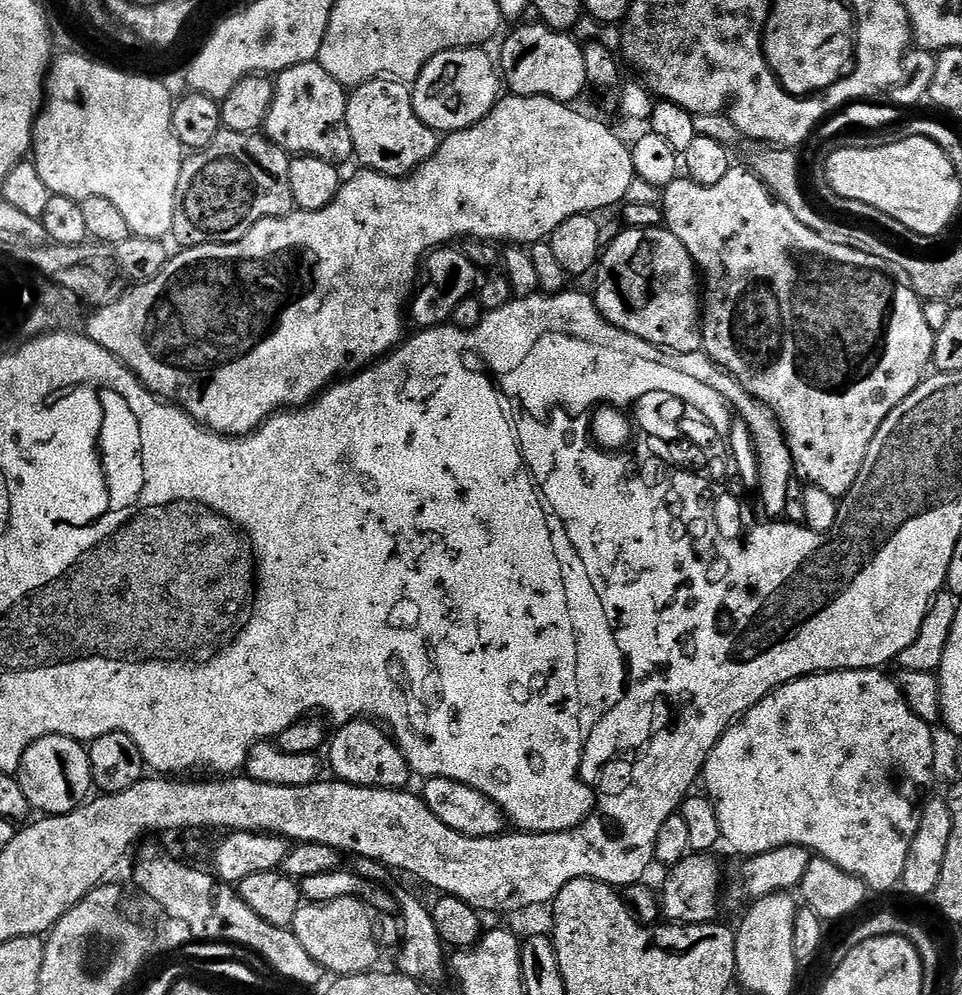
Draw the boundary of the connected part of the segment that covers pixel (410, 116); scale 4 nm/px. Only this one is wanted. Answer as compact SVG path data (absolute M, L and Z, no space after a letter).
M376 79L353 87L346 106L346 126L350 130L355 159L360 159L365 169L380 172L383 176L401 177L416 171L433 156L438 147L438 134L418 118L407 83Z

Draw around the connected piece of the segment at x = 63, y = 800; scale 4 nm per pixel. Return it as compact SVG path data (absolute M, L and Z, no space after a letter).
M43 736L26 749L20 759L20 769L14 774L29 805L40 814L65 816L89 799L94 785L88 748L68 736Z

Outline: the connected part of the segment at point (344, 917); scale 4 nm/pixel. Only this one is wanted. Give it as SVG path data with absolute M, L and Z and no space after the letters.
M340 898L324 904L308 902L297 910L290 930L327 973L357 976L361 972L371 971L378 960L378 946L369 914L365 903L357 898Z

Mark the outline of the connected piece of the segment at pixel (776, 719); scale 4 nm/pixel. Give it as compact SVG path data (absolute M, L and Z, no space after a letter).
M843 668L840 672L815 672L813 676L802 676L760 697L754 707L724 731L722 738L708 753L702 785L718 814L718 826L725 845L728 843L734 851L741 852L741 857L747 858L769 852L778 846L797 844L864 881L873 893L888 892L895 884L897 887L903 881L908 851L914 842L914 834L918 834L920 829L921 808L930 796L928 787L932 784L932 767L936 764L936 744L932 741L930 724L912 712L900 685L886 673L878 668Z

